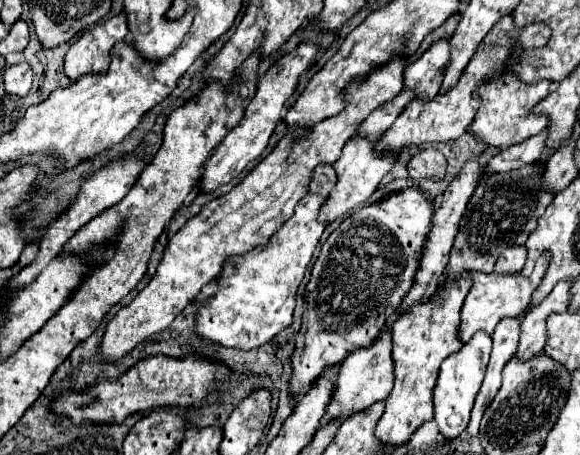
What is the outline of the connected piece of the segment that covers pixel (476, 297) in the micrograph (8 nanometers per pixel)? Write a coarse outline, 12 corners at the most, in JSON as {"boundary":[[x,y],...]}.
{"boundary":[[549,265],[531,277],[473,273],[461,307],[461,343],[521,315]]}

